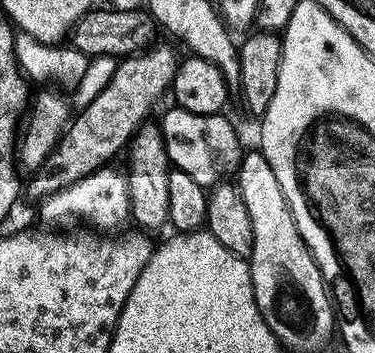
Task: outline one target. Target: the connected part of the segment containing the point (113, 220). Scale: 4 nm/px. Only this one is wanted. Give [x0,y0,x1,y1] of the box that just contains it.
[39,170,133,233]

